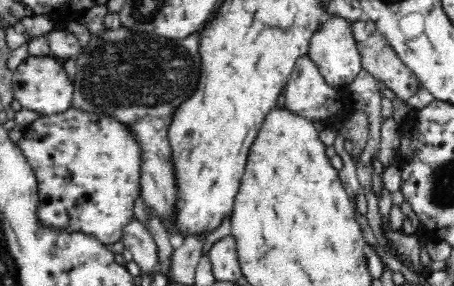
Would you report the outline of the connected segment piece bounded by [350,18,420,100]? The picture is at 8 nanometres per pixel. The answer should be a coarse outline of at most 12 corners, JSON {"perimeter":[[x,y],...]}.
{"perimeter":[[350,24],[362,69],[401,100],[419,81],[375,25]]}

